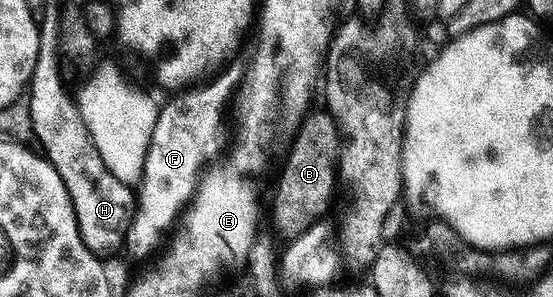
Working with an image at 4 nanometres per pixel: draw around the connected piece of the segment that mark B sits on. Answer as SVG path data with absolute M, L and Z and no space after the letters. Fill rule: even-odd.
M327 111L315 113L309 112L303 118L300 131L293 141L293 149L289 151L288 158L284 161L284 170L281 171L281 181L276 185L276 195L272 199L272 225L277 238L291 239L302 235L312 224L321 220L328 209L328 204L332 201L332 196L336 193L338 186L338 170L340 167L340 150L342 148L342 138L340 128L336 126L336 120Z

